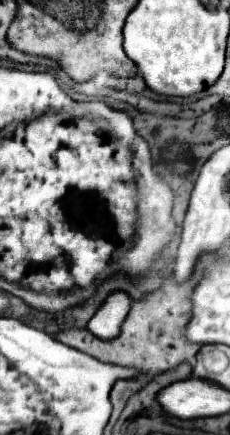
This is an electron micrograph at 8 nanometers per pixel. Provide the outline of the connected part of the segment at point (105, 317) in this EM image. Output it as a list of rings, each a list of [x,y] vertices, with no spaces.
[[[112,292],[104,306],[88,322],[88,330],[102,340],[114,340],[120,334],[122,322],[130,312],[130,298],[124,292]]]

